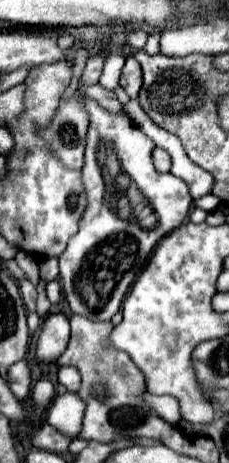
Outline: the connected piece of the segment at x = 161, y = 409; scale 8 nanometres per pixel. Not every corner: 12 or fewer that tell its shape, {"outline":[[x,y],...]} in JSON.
{"outline":[[145,392],[145,400],[167,422],[181,420],[179,400],[173,396],[153,396]]}

